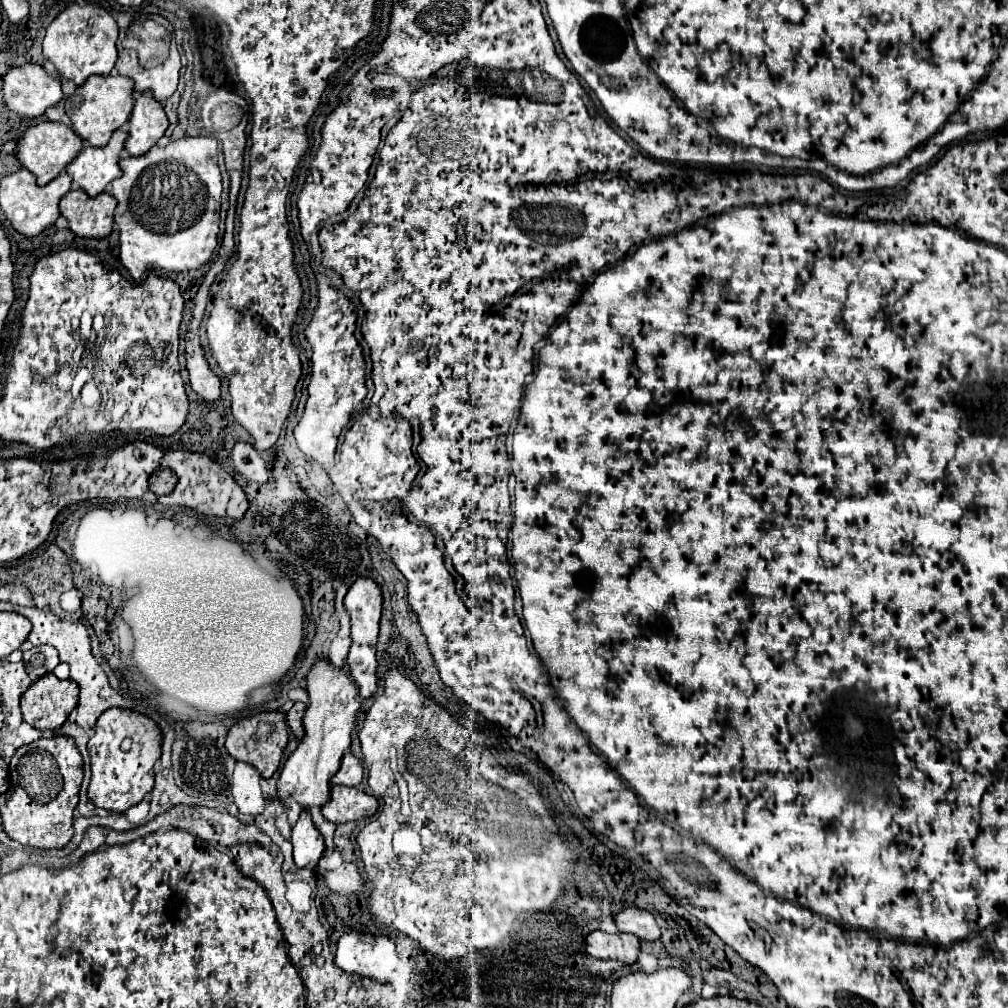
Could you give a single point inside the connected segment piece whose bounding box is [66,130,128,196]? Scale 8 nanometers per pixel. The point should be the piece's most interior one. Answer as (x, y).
(93, 169)

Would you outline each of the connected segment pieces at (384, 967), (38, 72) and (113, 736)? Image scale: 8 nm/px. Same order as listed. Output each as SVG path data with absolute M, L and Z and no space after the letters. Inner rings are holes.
M350 932L338 940L336 966L348 974L366 976L380 984L390 984L398 968L394 942L388 936Z
M38 64L10 68L10 72L4 76L2 92L6 106L26 118L42 116L46 108L56 106L62 100L58 78L52 78Z
M122 708L106 710L98 718L94 736L88 742L88 752L92 758L88 798L92 800L92 804L118 814L138 804L154 786L154 764L160 758L160 738L160 728L144 714ZM124 738L132 738L132 748L128 752L120 750Z

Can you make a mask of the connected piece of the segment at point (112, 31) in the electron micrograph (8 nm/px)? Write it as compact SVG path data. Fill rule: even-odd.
M70 4L48 26L44 36L44 58L50 60L62 78L84 84L92 74L110 74L116 64L118 26L112 14L96 4Z

